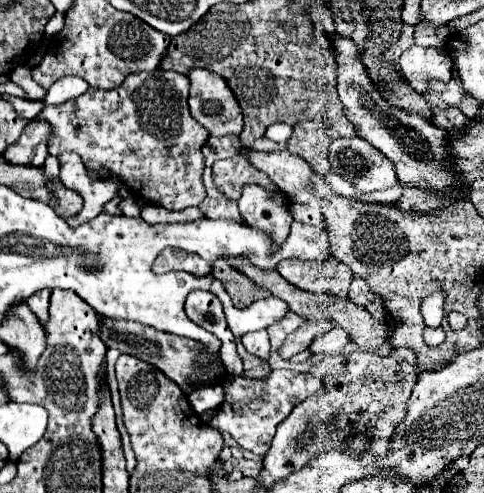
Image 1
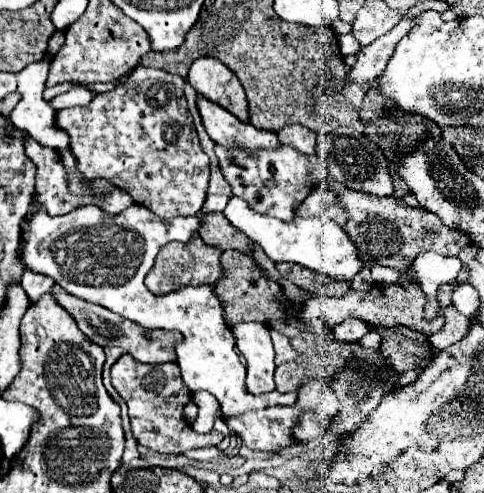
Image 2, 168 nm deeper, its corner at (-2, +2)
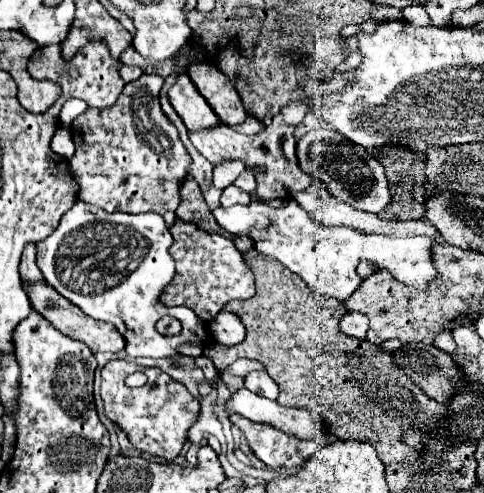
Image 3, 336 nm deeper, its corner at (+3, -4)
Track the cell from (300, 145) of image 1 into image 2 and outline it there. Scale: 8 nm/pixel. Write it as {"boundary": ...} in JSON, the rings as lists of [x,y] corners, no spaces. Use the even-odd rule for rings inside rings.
{"boundary":[[[287,124],[277,132],[277,138],[281,144],[293,146],[295,150],[301,150],[303,154],[317,154],[319,136],[315,130],[303,126],[303,124]]]}

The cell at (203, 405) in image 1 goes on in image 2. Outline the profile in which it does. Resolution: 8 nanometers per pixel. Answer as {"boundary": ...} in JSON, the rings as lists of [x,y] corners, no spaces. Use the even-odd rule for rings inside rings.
{"boundary":[[[241,322],[233,326],[239,352],[247,360],[247,392],[265,394],[275,390],[275,350],[271,342],[269,326],[261,322]]]}

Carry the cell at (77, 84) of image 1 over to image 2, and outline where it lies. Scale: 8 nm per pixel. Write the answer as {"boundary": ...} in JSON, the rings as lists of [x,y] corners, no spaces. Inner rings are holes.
{"boundary":[[[73,84],[71,90],[55,96],[49,104],[55,108],[55,110],[61,110],[61,108],[71,108],[71,106],[85,106],[89,104],[93,98],[93,92],[81,84]]]}

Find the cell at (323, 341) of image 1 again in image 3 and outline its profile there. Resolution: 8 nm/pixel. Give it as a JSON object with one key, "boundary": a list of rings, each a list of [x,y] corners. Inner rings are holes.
{"boundary":[[[346,312],[340,320],[340,330],[352,338],[366,338],[366,330],[368,330],[368,320],[366,314],[362,312]]]}

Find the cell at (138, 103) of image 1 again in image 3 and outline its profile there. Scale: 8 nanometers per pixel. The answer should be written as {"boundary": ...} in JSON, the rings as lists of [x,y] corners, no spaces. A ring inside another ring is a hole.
{"boundary":[[[142,74],[138,80],[132,80],[124,86],[122,96],[108,108],[88,108],[80,114],[72,126],[72,138],[76,144],[76,154],[70,160],[70,172],[80,186],[80,200],[86,204],[98,206],[106,212],[156,212],[164,218],[166,226],[172,226],[176,220],[176,208],[180,204],[180,186],[188,176],[190,156],[184,148],[176,128],[160,110],[158,92],[162,88],[162,78],[154,74]]]}

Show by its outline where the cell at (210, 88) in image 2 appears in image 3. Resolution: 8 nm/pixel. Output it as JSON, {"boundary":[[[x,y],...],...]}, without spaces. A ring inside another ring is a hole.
{"boundary":[[[194,62],[188,66],[188,76],[196,84],[198,92],[210,102],[210,108],[226,126],[236,126],[246,120],[246,110],[242,106],[240,94],[232,82],[220,72],[212,62]]]}

